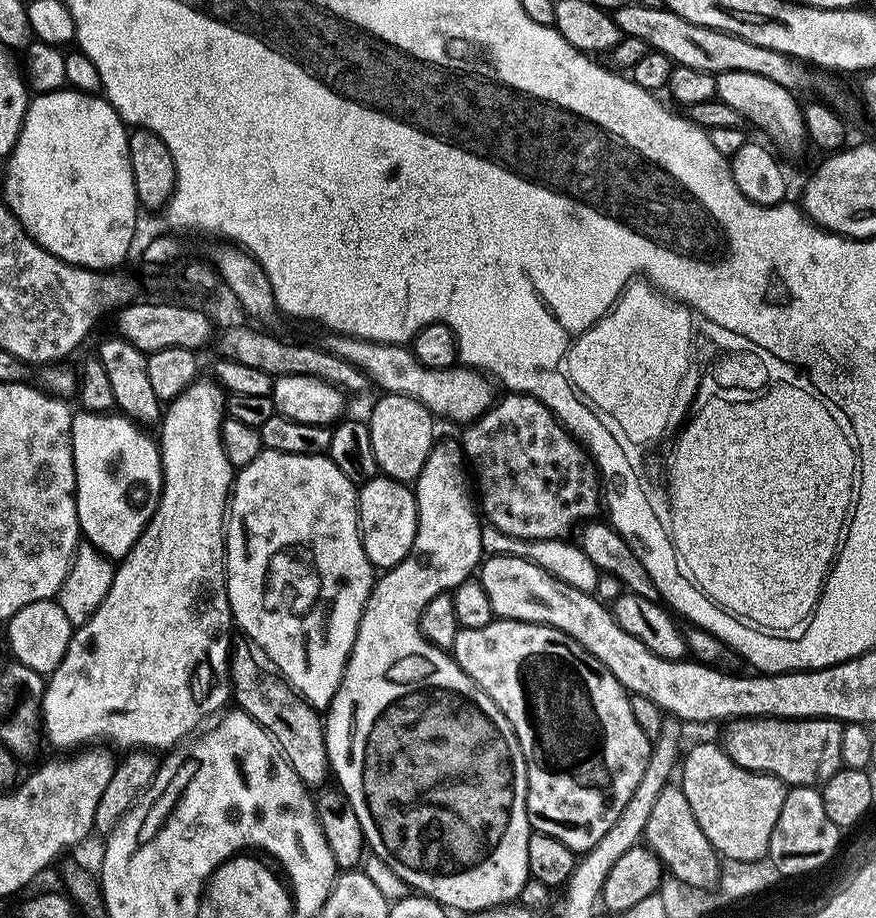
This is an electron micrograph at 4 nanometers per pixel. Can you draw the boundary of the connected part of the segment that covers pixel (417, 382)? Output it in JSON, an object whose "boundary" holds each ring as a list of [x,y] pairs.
{"boundary":[[[332,334],[329,337],[326,351],[350,362],[350,366],[360,368],[375,387],[377,384],[382,388],[383,393],[396,392],[400,396],[414,398],[414,402],[422,402],[433,417],[440,419],[441,416],[459,426],[467,426],[494,403],[493,385],[483,375],[463,366],[426,368],[414,358],[411,347],[403,344],[383,344],[347,334]]]}

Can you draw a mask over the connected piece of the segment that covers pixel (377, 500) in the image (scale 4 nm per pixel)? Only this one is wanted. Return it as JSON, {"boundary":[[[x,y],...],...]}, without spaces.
{"boundary":[[[378,474],[359,485],[356,510],[360,518],[360,542],[373,569],[395,568],[406,555],[406,549],[416,536],[418,510],[416,493],[407,483]]]}

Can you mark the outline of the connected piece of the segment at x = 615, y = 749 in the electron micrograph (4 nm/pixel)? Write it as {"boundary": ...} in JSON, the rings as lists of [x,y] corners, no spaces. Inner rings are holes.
{"boundary":[[[494,618],[481,628],[460,628],[453,638],[450,655],[462,671],[500,707],[502,714],[506,714],[518,738],[528,775],[528,822],[531,831],[541,832],[550,838],[558,838],[558,842],[562,842],[569,850],[577,854],[589,852],[591,848],[598,846],[598,842],[606,838],[606,830],[610,830],[610,826],[618,822],[622,810],[626,810],[626,802],[630,802],[634,790],[638,790],[638,782],[642,782],[642,774],[646,774],[646,766],[652,753],[653,741],[649,740],[642,726],[638,726],[634,718],[628,689],[623,688],[618,678],[614,678],[614,674],[610,674],[610,670],[606,670],[606,666],[598,662],[598,658],[594,658],[594,654],[585,650],[577,640],[548,624],[531,624],[521,620]]]}

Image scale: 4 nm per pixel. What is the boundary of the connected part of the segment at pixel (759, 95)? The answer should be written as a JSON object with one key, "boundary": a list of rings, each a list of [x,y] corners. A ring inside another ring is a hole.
{"boundary":[[[742,70],[719,73],[716,76],[715,99],[726,102],[726,106],[734,106],[741,119],[746,122],[750,120],[761,128],[777,149],[785,148],[788,152],[796,152],[806,144],[808,132],[803,120],[801,101],[796,101],[799,99],[789,88],[778,86],[778,82],[770,82],[770,78],[762,78],[762,74],[746,74]]]}

